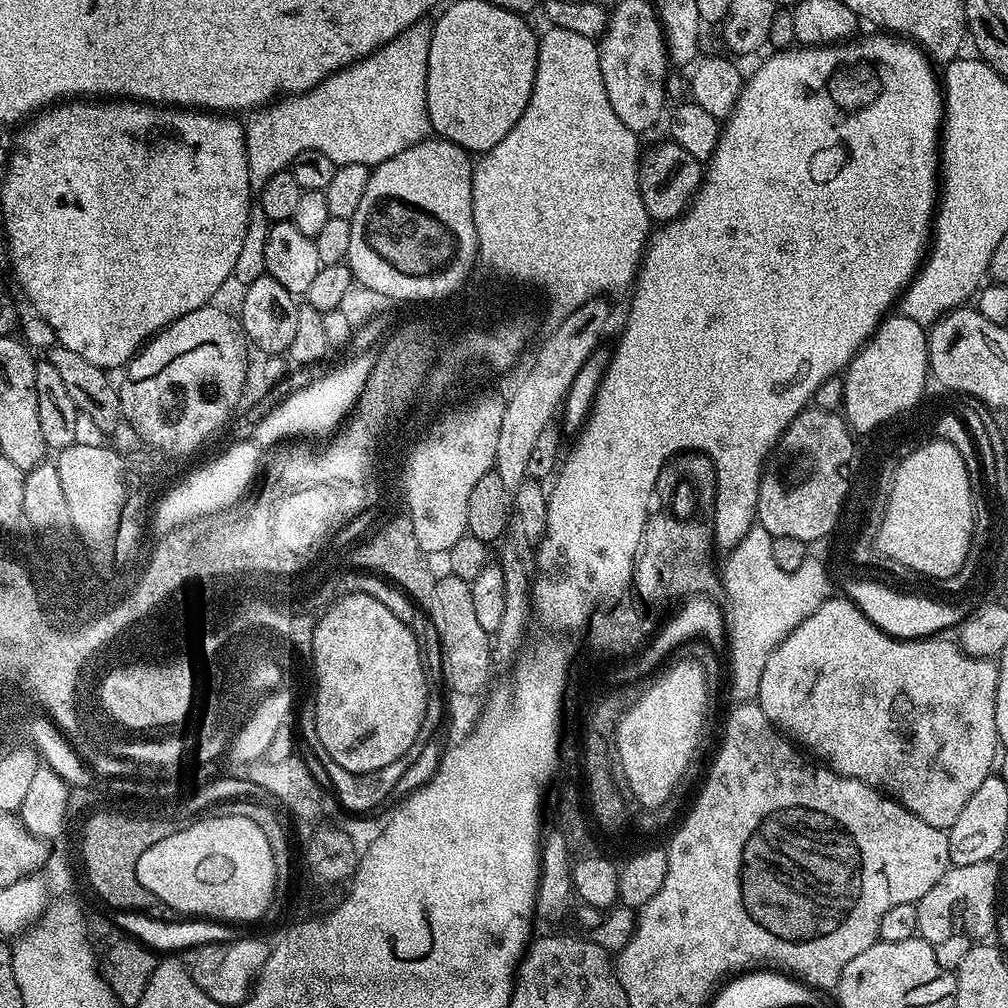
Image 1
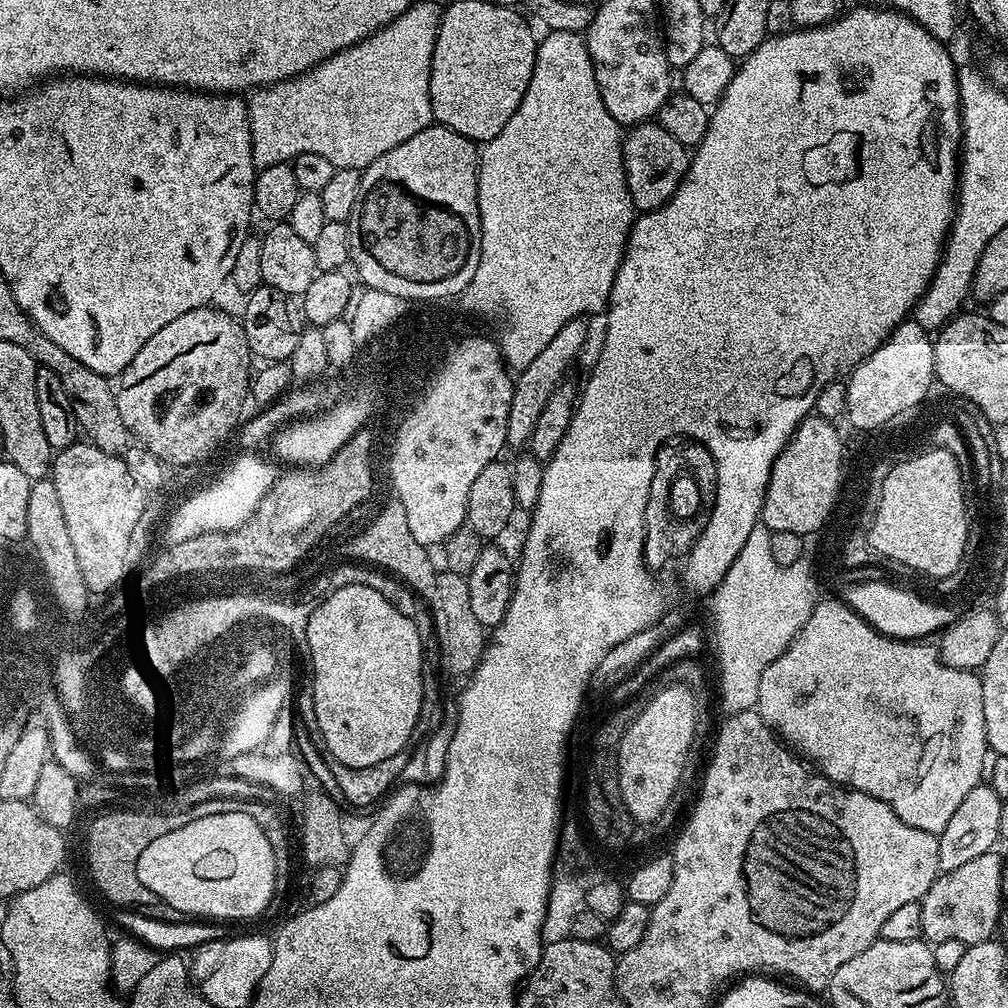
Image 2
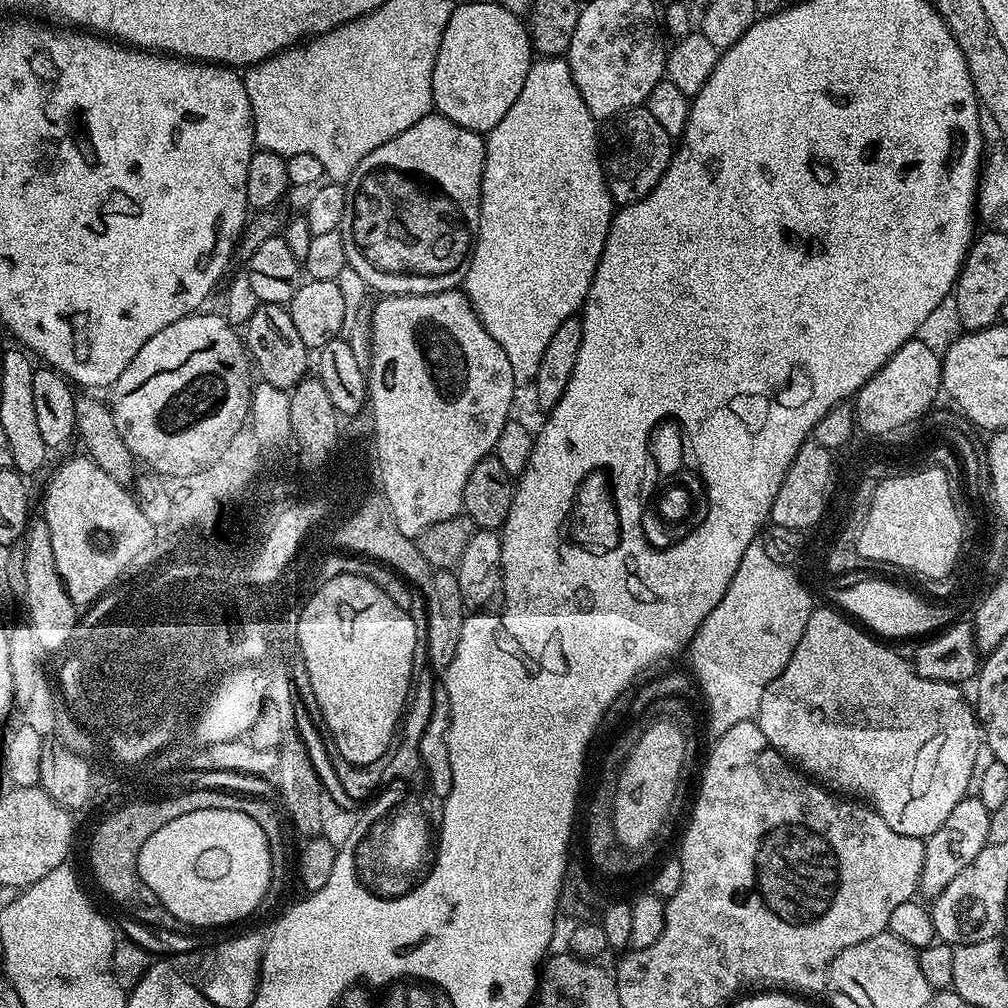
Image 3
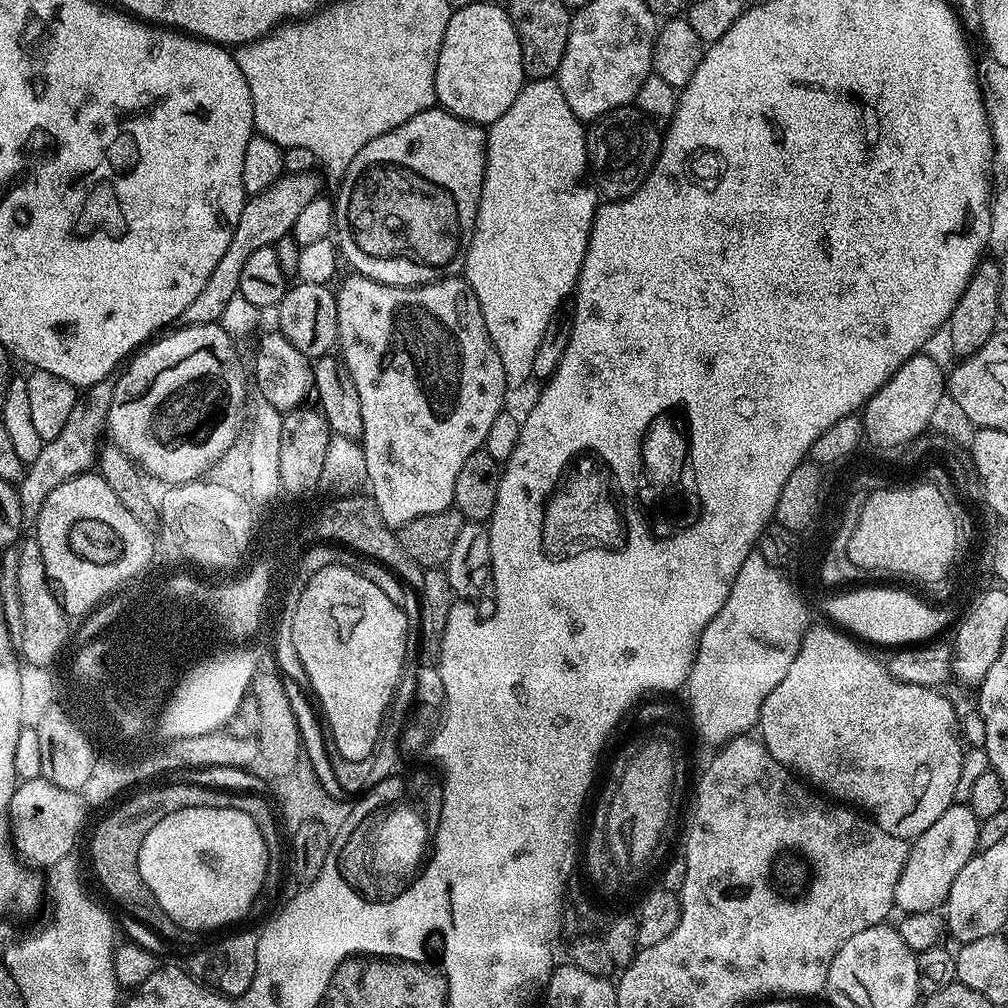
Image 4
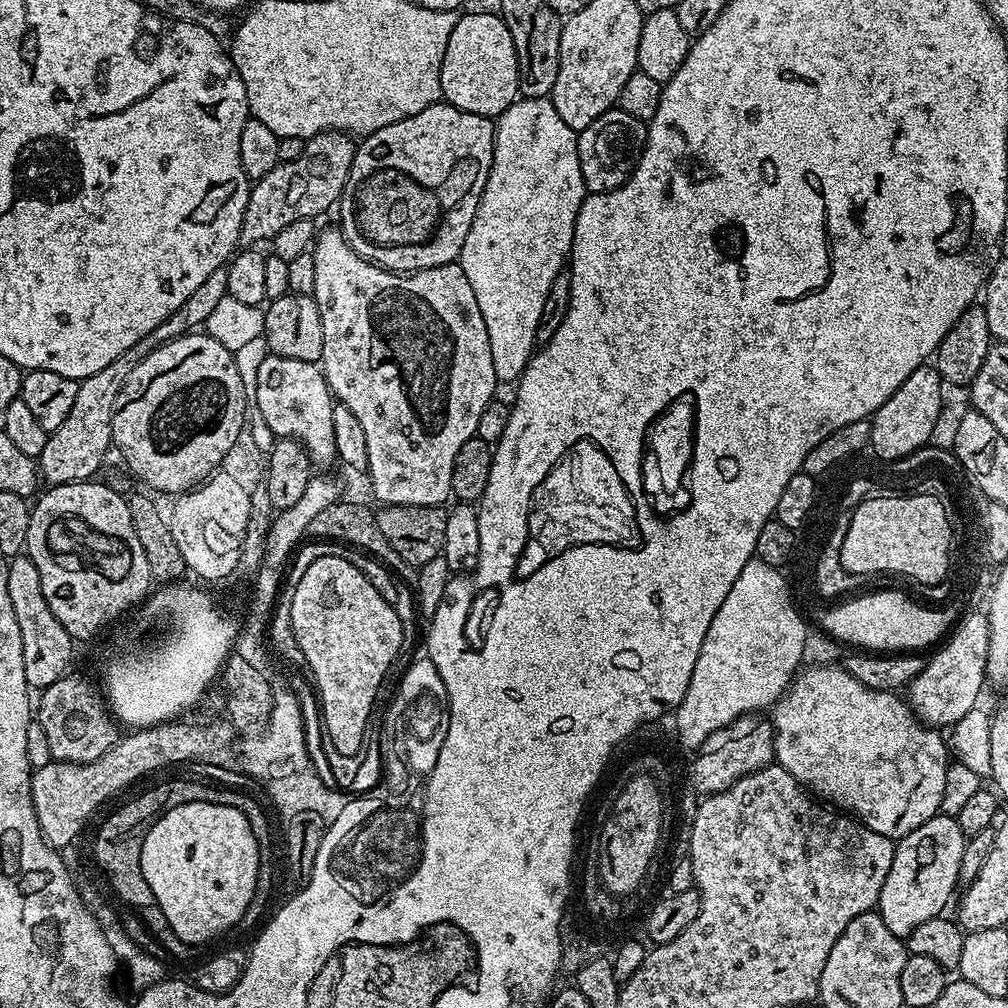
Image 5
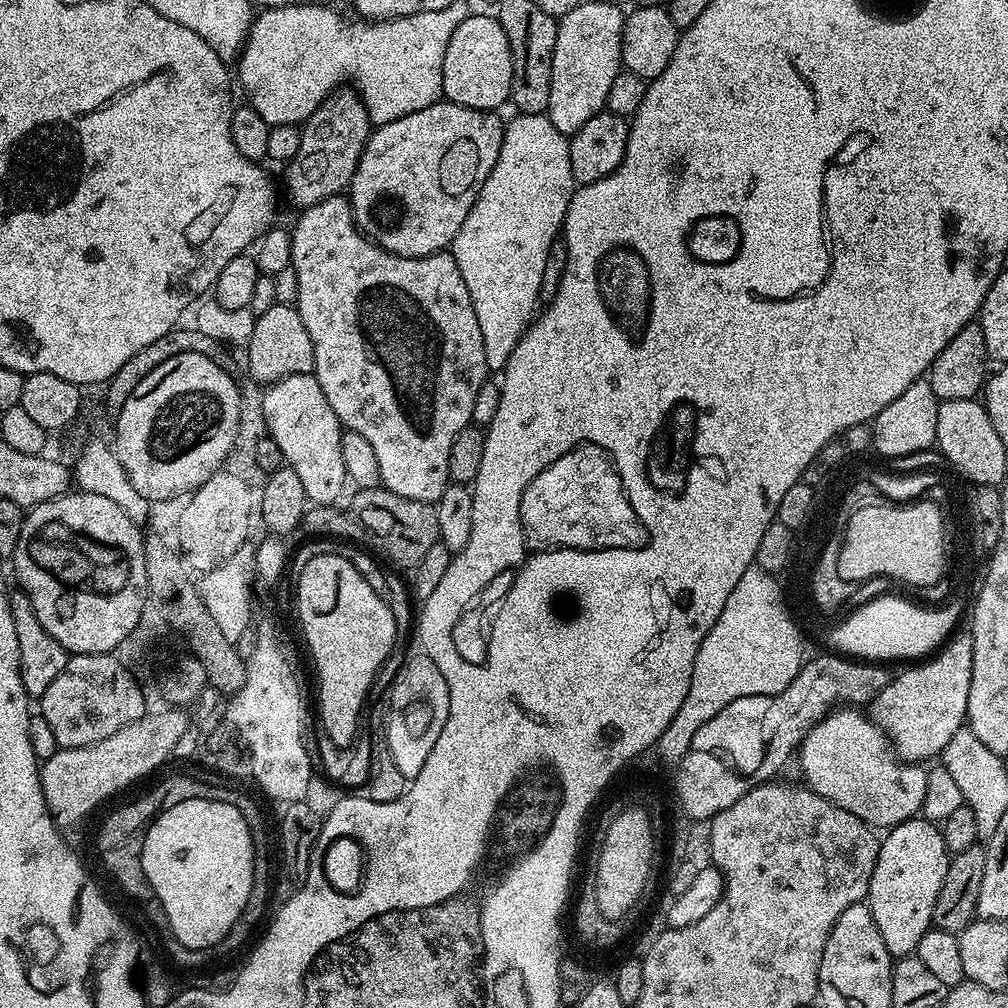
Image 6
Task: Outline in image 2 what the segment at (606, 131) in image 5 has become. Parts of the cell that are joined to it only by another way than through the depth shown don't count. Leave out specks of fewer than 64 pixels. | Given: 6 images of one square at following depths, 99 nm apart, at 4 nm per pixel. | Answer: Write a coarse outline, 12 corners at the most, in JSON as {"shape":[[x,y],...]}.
{"shape":[[658,122],[629,127],[626,186],[640,214],[661,208],[689,149]]}

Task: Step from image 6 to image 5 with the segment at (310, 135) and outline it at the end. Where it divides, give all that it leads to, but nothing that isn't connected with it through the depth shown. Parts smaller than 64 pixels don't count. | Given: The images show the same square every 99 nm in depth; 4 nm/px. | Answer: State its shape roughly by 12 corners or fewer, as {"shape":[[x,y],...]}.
{"shape":[[305,140],[251,185],[241,241],[268,242],[339,201],[357,147]]}

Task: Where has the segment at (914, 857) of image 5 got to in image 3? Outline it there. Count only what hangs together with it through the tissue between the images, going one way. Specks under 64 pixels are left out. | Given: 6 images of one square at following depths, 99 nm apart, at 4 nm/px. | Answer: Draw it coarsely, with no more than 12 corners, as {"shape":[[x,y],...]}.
{"shape":[[975,795],[924,840],[919,891],[934,898],[988,845]]}

